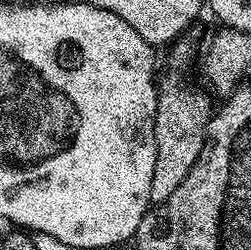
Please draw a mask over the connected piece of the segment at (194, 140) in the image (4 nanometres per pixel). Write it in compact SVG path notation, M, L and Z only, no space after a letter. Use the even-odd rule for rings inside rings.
M180 37L170 44L171 71L167 76L162 76L159 100L157 101L157 113L155 114L155 164L153 165L153 185L151 186L151 203L158 205L164 203L173 193L177 193L177 187L189 177L189 169L197 161L197 157L203 148L203 141L207 138L207 124L210 123L213 114L213 105L199 91L187 87L183 80L183 74L191 62L196 62L197 47Z

